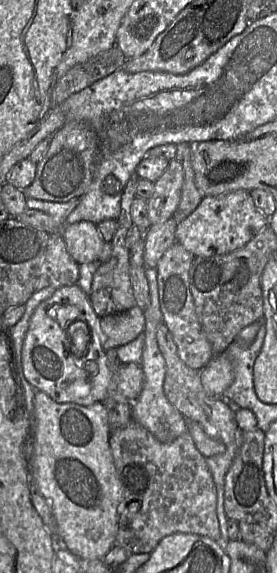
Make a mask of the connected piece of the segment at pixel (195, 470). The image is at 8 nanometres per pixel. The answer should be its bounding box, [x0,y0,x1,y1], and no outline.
[109,420,220,555]

